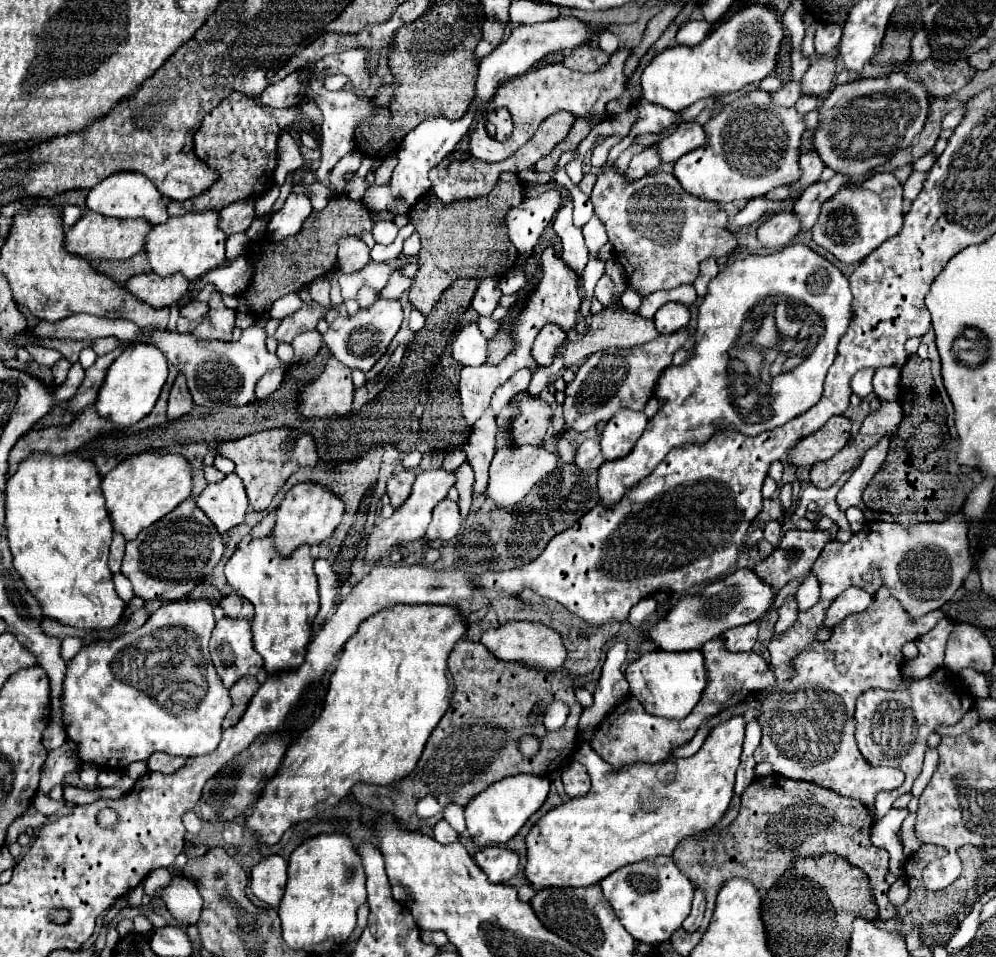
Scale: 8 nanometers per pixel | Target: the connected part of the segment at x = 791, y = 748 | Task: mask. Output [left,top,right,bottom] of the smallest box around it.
[755,587,943,805]

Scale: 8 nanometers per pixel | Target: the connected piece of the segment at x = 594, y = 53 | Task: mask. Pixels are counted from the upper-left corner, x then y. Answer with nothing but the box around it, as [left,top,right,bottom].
[563,45,609,73]

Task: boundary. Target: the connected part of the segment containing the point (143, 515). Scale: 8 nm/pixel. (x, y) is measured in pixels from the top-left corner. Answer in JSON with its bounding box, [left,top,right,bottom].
[101,453,193,541]

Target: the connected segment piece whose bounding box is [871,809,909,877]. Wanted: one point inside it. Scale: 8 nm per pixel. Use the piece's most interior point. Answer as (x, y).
(884, 835)

